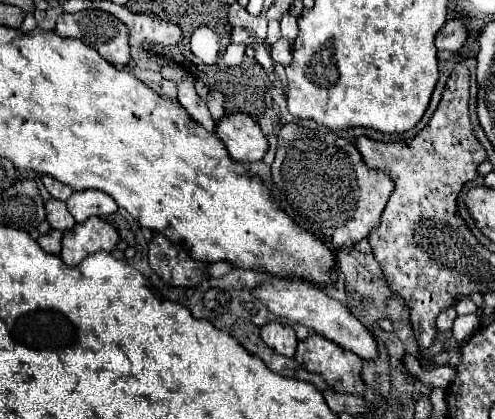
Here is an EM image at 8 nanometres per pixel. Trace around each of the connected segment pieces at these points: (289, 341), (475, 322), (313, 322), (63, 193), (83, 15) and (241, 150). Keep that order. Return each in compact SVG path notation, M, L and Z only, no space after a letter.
M269 322L261 328L261 338L263 342L275 350L281 356L293 358L295 350L297 350L297 336L295 330L289 324L281 324L281 322Z
M477 314L457 316L455 324L453 324L453 338L457 340L459 346L463 346L477 330L479 330L479 316Z
M273 280L269 284L261 284L253 290L253 294L281 320L297 322L307 328L313 328L313 332L325 336L327 340L339 344L341 348L355 352L357 356L375 358L379 354L379 344L375 342L373 334L343 306L341 302L327 298L327 294L319 286L311 286L307 282L287 282L287 280Z
M41 176L41 182L45 184L45 188L49 190L49 194L53 196L53 198L57 198L57 200L67 200L71 194L73 194L73 188L71 186L65 186L63 182L59 182L59 180L55 180L55 178L51 178L51 176Z
M103 10L61 14L55 32L63 38L77 38L93 46L113 66L121 68L131 62L127 26Z
M247 114L223 116L217 124L217 136L237 162L257 162L267 152L267 138Z

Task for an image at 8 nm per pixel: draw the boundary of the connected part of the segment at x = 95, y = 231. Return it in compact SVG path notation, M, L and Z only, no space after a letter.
M91 216L89 220L75 224L71 230L65 232L61 260L67 266L79 266L79 262L83 262L89 254L113 252L117 244L119 244L117 230L109 222Z

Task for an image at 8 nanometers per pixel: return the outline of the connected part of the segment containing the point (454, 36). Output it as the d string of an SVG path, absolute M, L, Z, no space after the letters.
M449 20L443 24L443 28L435 36L437 50L451 50L457 52L467 38L467 28L459 20Z

